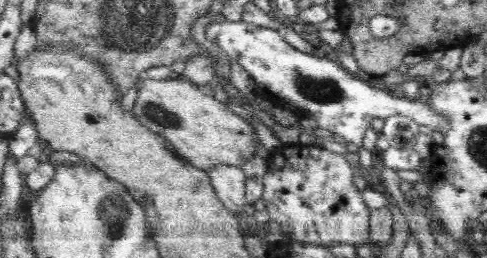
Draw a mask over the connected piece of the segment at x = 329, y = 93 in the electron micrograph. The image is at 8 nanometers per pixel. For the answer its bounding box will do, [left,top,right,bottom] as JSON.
[206,21,452,145]

